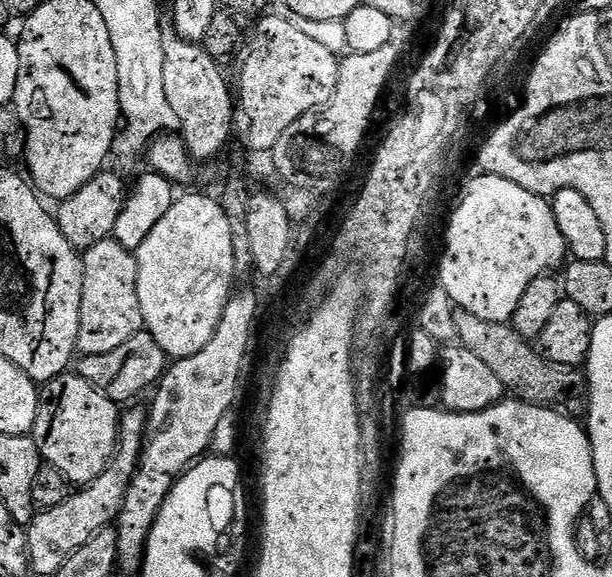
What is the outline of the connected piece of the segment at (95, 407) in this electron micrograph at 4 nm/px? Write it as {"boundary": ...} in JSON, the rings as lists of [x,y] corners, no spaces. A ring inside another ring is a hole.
{"boundary":[[[76,373],[58,375],[41,384],[38,416],[32,437],[45,466],[55,467],[72,485],[96,481],[110,468],[120,438],[120,407]]]}

